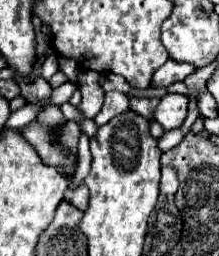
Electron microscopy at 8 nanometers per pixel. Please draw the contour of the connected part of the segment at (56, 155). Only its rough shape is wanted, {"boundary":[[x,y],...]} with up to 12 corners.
{"boundary":[[77,121],[59,131],[27,125],[21,135],[45,165],[71,177],[77,167]]}

